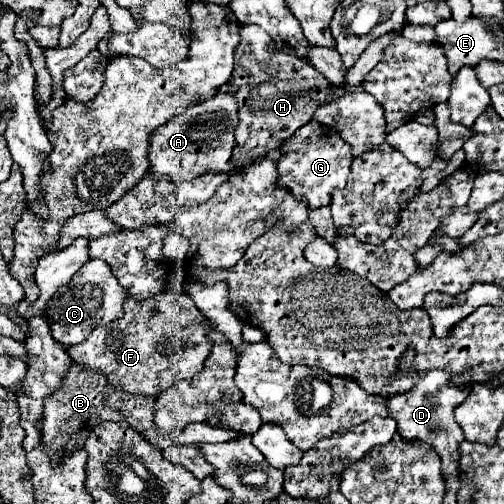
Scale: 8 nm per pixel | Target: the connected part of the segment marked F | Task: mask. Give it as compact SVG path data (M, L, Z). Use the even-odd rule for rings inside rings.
M160 292L142 302L136 302L132 298L126 300L124 316L120 320L110 322L108 326L98 326L82 344L70 346L68 354L74 362L100 370L112 386L132 394L156 398L160 392L168 390L174 382L192 378L202 370L202 364L212 348L212 343L206 337L210 331L214 331L212 324L208 322L208 318L204 318L204 314L200 314L200 310L192 302L192 298L188 298L186 292L180 294ZM140 312L178 312L182 314L182 318L172 316L170 318L172 328L162 332L162 336L156 336L152 330L150 334L144 332L144 336L140 336ZM170 336L174 338L174 342L168 342Z

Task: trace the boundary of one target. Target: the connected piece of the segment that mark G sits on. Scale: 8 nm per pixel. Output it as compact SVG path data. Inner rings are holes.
M310 120L284 142L284 158L276 162L280 186L288 188L290 194L296 194L296 198L306 202L308 208L328 206L332 200L332 190L346 186L352 158L354 156L348 142L344 142L336 130L328 130L328 126L320 126L320 122ZM304 142L308 142L308 146L304 146Z

